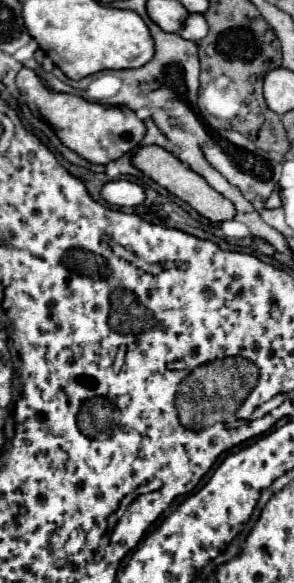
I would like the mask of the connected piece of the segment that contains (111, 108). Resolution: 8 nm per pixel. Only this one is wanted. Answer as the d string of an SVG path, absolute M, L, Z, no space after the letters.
M24 67L18 73L16 87L26 99L26 105L30 107L30 111L46 119L54 127L54 133L60 137L60 141L90 163L106 165L108 161L114 161L124 153L134 151L146 133L144 123L134 115L132 109L124 105L92 103L68 93L54 93L42 85L42 81L36 77L32 69Z

